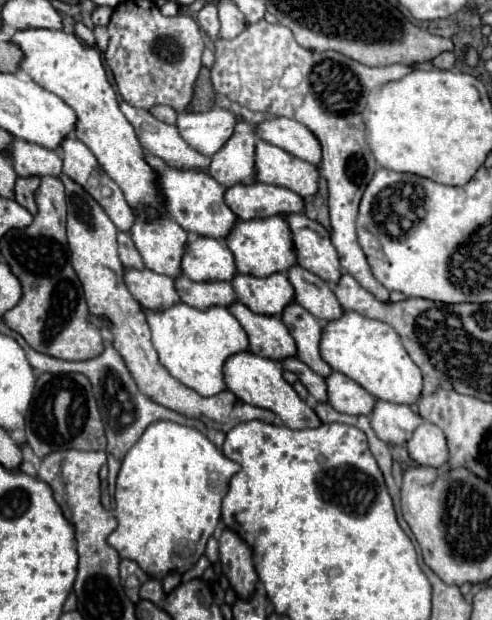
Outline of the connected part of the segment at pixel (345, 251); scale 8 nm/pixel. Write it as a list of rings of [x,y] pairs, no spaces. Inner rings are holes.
[[[266,20],[250,24],[234,40],[216,40],[216,62],[210,70],[216,92],[250,110],[298,120],[316,134],[322,144],[322,164],[318,172],[328,180],[330,190],[328,208],[332,244],[340,254],[342,268],[382,302],[388,302],[388,290],[372,276],[356,238],[358,204],[376,172],[374,154],[366,144],[366,124],[362,114],[372,90],[400,80],[412,70],[414,68],[402,64],[370,68],[332,50],[306,50],[294,40],[286,26],[268,24]]]

